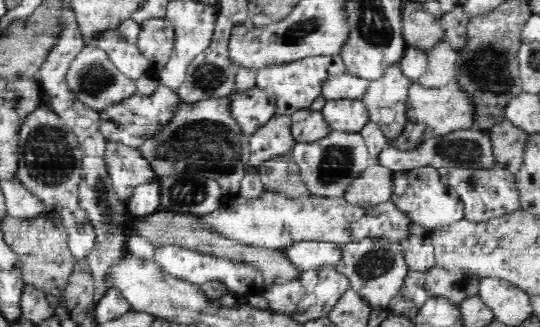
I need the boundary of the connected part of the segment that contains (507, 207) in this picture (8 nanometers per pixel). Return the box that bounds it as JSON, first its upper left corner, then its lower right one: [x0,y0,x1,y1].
[438,165,521,225]

